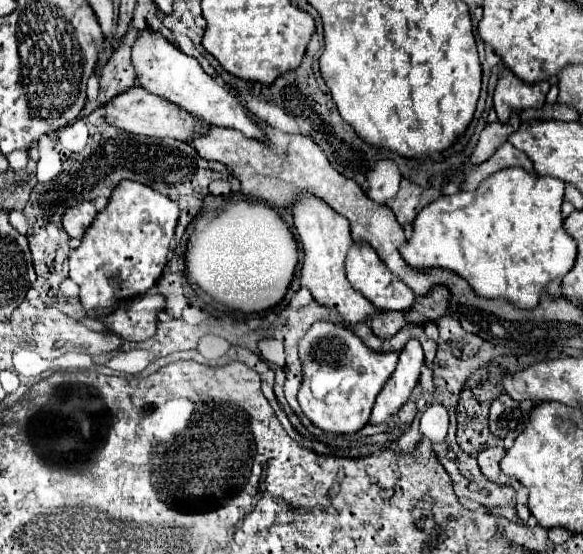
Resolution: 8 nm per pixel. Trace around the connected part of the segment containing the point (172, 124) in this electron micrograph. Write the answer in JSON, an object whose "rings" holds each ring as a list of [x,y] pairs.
{"rings":[[[130,87],[124,93],[118,93],[116,97],[112,97],[106,105],[106,123],[120,127],[128,133],[136,133],[136,135],[150,135],[150,137],[174,137],[178,141],[190,141],[194,137],[194,133],[202,133],[206,131],[206,123],[192,117],[190,113],[178,109],[176,105],[172,105],[166,99],[160,99],[158,95],[150,95],[146,93],[142,87]]]}

